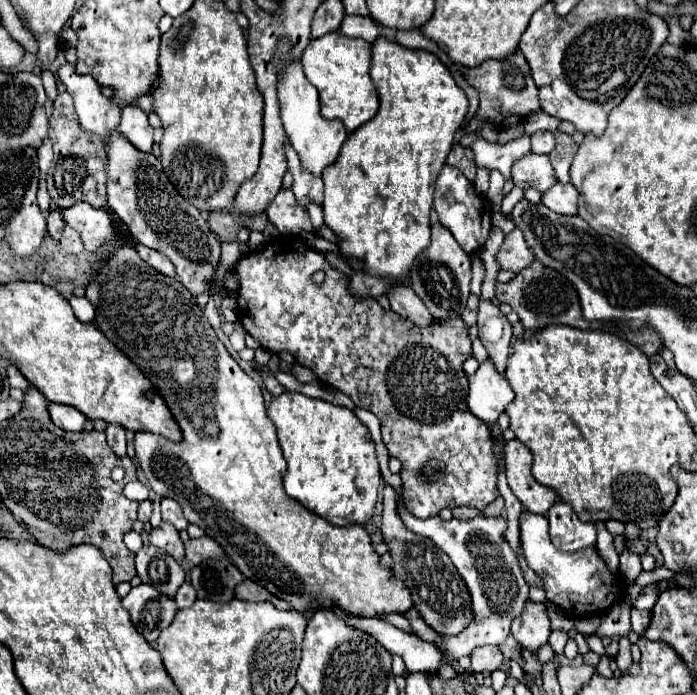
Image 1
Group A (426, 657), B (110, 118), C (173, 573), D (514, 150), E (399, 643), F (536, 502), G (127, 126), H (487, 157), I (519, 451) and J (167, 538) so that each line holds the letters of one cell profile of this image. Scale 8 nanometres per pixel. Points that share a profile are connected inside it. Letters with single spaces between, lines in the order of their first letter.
A E
B
C
D H
F I
G
J

